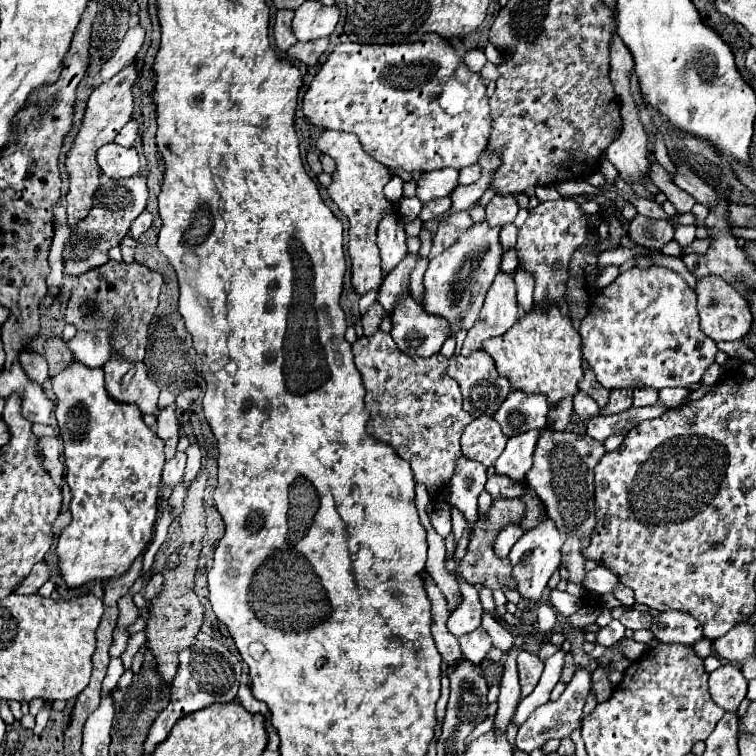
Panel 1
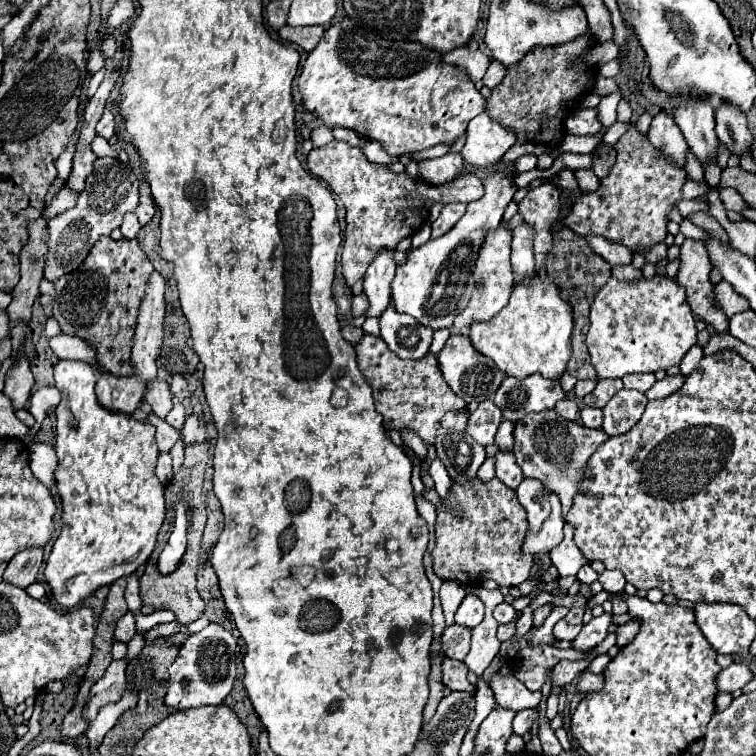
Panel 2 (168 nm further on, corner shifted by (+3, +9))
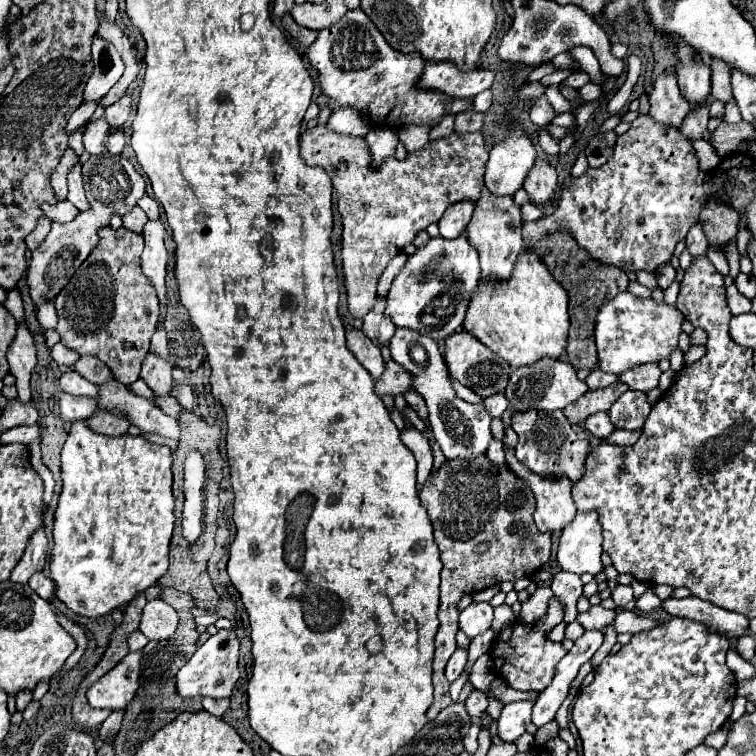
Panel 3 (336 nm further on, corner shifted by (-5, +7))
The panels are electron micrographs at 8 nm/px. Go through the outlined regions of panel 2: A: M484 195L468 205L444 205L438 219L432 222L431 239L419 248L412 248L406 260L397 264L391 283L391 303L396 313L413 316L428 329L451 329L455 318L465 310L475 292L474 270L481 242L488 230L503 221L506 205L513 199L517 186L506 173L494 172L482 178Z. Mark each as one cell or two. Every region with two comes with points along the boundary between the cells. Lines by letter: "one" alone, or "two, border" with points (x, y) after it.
A: two, border (467, 205), (464, 213), (451, 228), (431, 239)

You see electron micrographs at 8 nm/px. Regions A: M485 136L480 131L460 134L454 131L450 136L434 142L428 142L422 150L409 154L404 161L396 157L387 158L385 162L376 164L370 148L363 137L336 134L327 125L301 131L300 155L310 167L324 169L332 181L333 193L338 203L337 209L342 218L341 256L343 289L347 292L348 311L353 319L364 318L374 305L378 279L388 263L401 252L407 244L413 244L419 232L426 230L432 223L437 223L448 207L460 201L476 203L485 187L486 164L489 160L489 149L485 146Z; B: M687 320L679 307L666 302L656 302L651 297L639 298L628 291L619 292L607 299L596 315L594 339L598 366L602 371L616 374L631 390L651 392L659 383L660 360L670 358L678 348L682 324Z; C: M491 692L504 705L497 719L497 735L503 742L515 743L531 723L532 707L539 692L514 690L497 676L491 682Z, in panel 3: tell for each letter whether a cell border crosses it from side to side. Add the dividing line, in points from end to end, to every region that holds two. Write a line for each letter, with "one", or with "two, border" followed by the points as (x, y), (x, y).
A: one
B: two, border (656, 364), (644, 363), (633, 366), (618, 376)
C: two, border (534, 702), (531, 700), (512, 700), (504, 705)

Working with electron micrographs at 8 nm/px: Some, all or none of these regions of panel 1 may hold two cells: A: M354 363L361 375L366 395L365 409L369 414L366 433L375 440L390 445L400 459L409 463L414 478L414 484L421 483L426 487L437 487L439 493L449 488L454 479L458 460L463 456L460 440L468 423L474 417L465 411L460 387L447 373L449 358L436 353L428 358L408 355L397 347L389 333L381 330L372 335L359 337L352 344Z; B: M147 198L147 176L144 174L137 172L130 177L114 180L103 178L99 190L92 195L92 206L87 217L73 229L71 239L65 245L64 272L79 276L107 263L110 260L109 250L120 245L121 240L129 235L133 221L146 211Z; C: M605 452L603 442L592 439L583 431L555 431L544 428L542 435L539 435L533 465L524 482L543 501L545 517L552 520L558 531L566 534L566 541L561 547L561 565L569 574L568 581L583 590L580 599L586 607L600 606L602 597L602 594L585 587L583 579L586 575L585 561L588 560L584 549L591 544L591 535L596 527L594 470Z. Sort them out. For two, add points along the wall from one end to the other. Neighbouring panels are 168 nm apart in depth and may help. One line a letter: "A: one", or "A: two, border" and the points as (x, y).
A: one
B: one
C: one

